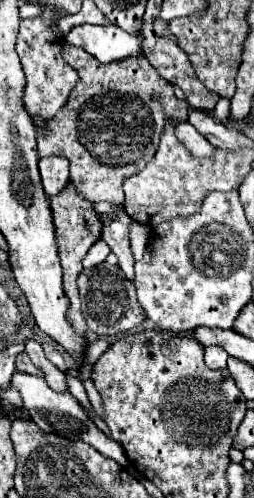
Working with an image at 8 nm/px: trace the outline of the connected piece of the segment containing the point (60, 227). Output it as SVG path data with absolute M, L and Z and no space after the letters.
M67 183L67 187L57 195L51 197L51 209L53 209L53 223L55 223L55 233L57 233L57 243L59 243L59 257L61 257L61 267L63 267L63 287L65 295L69 299L69 309L67 309L67 319L71 327L83 335L85 333L85 319L81 315L81 303L79 303L79 291L77 291L77 275L83 271L81 259L89 251L89 247L101 237L101 221L99 215L91 209L91 201L83 199L79 191Z

